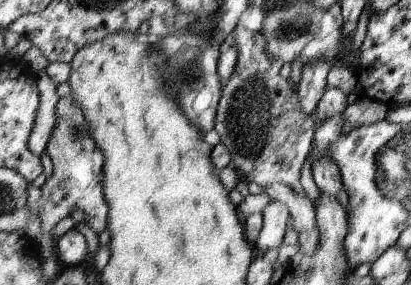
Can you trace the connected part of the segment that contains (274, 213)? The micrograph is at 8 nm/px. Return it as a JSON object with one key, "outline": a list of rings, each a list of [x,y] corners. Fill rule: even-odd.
{"outline":[[[270,200],[268,205],[262,210],[263,226],[255,241],[260,253],[271,249],[278,249],[283,243],[288,217],[291,216],[288,206],[284,202]]]}

